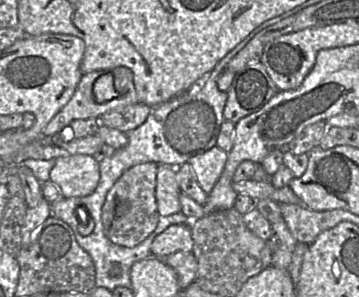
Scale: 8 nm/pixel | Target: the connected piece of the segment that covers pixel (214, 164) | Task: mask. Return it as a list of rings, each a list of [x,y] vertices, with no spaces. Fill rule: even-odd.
[[[215,145],[205,153],[196,155],[187,161],[201,188],[207,194],[220,178],[227,159],[228,153]]]

